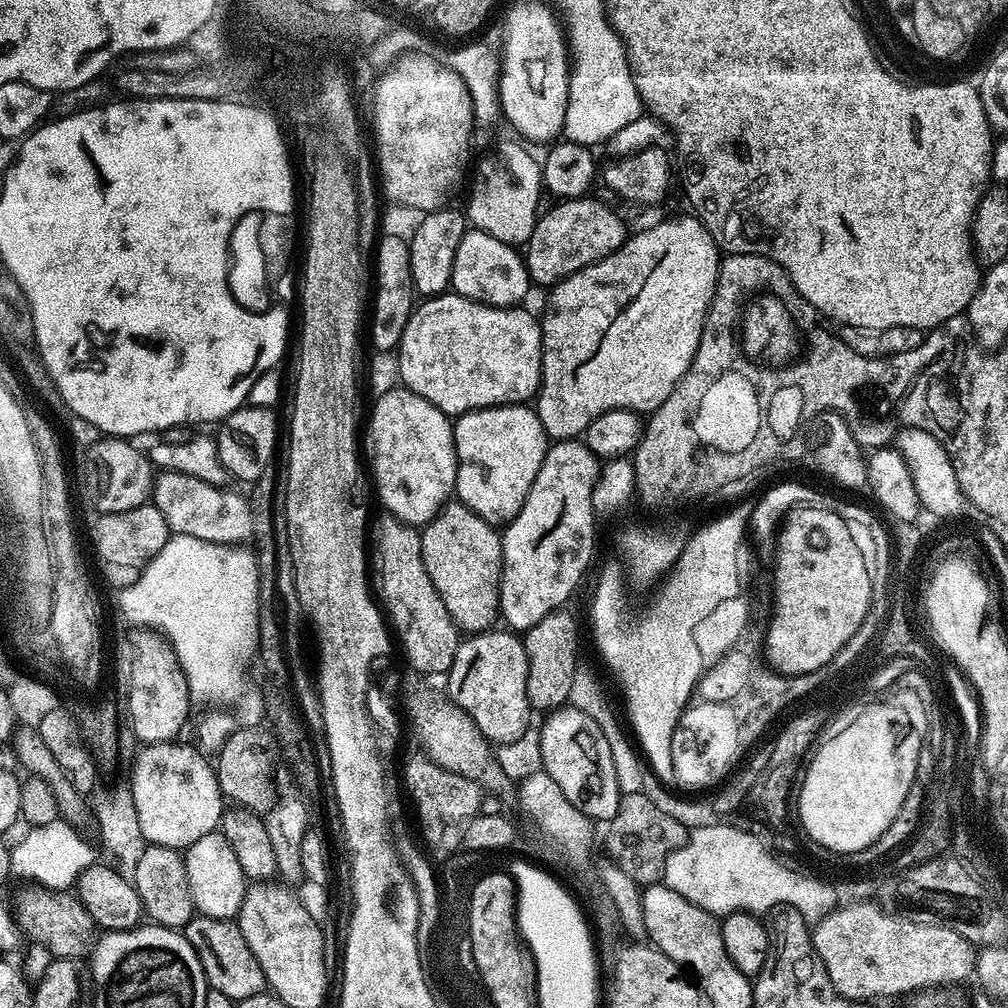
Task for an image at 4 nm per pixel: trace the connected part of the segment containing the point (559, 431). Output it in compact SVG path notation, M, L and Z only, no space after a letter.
M695 214L687 215L676 216L673 220L660 220L657 224L642 229L641 232L633 231L622 247L611 252L606 258L587 264L582 270L564 277L563 280L557 280L555 284L551 285L549 292L552 293L549 294L548 301L544 304L544 316L542 315L540 320L544 363L540 378L540 390L535 397L534 407L536 413L540 415L545 432L553 441L571 440L579 437L590 426L590 422L594 422L594 418L598 418L610 410L628 408L631 412L650 414L655 408L662 406L662 402L666 402L666 398L670 398L676 383L688 373L690 362L695 358L700 345L704 323L708 320L708 308L716 293L722 252L716 239L706 230L700 217Z

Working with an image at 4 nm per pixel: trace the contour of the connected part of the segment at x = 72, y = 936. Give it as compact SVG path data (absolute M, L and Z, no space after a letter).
M28 885L30 886L20 889L14 896L15 909L13 908L13 911L21 931L25 935L27 933L33 943L46 946L52 952L53 957L83 957L83 952L85 955L93 939L94 925L80 899L60 890L49 890L43 885Z

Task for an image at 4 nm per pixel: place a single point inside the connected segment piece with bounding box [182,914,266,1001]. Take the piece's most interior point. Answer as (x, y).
(229, 965)

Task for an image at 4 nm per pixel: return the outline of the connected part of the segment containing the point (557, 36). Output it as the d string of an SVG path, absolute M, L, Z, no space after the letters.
M547 3L524 4L513 10L504 32L499 111L512 123L515 135L525 141L552 142L564 131L570 53L561 23L552 16Z

